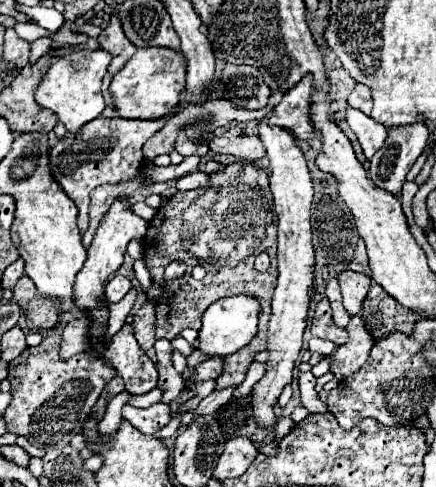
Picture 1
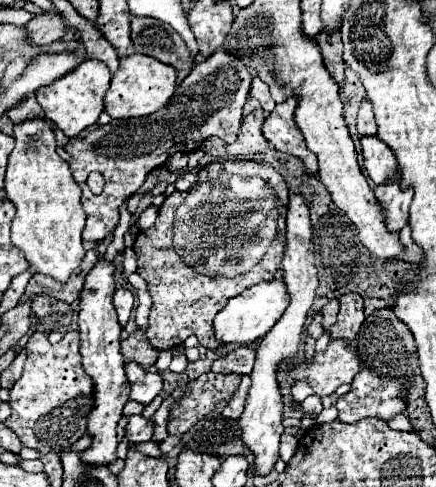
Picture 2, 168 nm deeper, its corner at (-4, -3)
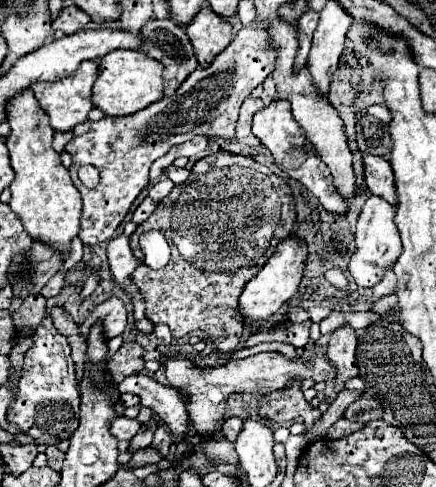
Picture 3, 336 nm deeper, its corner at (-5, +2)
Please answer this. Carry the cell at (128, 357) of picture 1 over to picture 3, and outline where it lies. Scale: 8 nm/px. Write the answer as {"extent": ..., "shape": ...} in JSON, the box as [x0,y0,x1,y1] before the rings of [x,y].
{"extent":[119,374,187,436],"shape":[[[133,374],[127,376],[119,386],[119,392],[131,392],[141,398],[143,406],[149,406],[175,436],[187,434],[187,408],[179,396],[179,392],[171,386],[159,384],[155,378],[147,374]]]}

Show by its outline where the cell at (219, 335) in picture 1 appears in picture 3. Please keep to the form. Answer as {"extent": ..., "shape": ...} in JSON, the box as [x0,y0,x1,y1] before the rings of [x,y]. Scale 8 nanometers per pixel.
{"extent":[237,236,307,322],"shape":[[[291,236],[283,240],[277,246],[277,252],[267,260],[263,270],[249,280],[245,286],[239,304],[237,304],[237,314],[241,320],[251,320],[251,322],[261,322],[271,318],[299,288],[299,282],[303,278],[303,262],[307,258],[307,248],[305,242],[299,240],[297,236]]]}

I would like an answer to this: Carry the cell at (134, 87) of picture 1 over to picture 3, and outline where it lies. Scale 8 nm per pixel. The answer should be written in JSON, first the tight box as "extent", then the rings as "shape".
{"extent":[93,56,163,116],"shape":[[[105,56],[99,62],[99,78],[93,86],[93,104],[107,116],[127,116],[163,98],[163,70],[151,56]]]}

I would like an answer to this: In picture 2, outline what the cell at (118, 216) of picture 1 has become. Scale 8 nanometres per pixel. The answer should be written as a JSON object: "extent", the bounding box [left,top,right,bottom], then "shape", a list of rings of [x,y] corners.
{"extent":[78,259,130,467],"shape":[[[102,259],[86,275],[86,283],[80,293],[80,313],[78,313],[82,367],[90,375],[96,387],[94,405],[88,415],[88,427],[86,427],[86,433],[92,437],[92,445],[82,453],[80,461],[88,465],[96,465],[96,467],[104,467],[116,461],[116,447],[118,447],[116,425],[122,417],[122,407],[128,401],[128,393],[130,393],[128,379],[124,375],[124,359],[120,353],[122,327],[116,321],[112,295],[114,295],[114,265]]]}

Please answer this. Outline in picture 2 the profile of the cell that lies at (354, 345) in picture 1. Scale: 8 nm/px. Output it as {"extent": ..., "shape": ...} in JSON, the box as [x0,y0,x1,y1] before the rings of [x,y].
{"extent":[288,339,360,397],"shape":[[[336,339],[330,341],[328,349],[322,353],[314,353],[310,363],[302,359],[300,363],[292,363],[288,369],[288,385],[306,381],[318,397],[326,397],[342,383],[352,383],[354,375],[360,371],[360,359],[354,345]]]}

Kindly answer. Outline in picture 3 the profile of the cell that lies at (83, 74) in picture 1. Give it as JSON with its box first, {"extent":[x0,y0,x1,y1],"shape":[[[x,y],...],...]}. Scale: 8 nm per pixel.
{"extent":[31,60,99,132],"shape":[[[87,60],[87,62],[81,62],[81,66],[67,78],[63,80],[57,80],[57,82],[35,82],[31,88],[35,92],[35,98],[39,100],[41,108],[49,114],[51,118],[51,128],[53,130],[59,130],[59,132],[67,132],[67,130],[73,130],[77,124],[83,124],[87,120],[87,114],[89,110],[93,108],[93,102],[91,102],[91,88],[95,84],[99,76],[99,68],[93,60]]]}

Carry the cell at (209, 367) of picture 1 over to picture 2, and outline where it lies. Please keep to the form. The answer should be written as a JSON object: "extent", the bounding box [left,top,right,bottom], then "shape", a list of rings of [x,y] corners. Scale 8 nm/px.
{"extent":[152,383,188,443],"shape":[[[182,383],[182,385],[178,385],[172,393],[170,393],[170,397],[166,399],[166,401],[162,401],[162,405],[160,405],[160,409],[152,415],[152,423],[154,423],[154,437],[152,437],[152,441],[156,441],[156,443],[162,443],[166,437],[168,437],[168,433],[166,433],[166,423],[168,423],[168,411],[170,411],[170,407],[172,407],[172,403],[176,401],[176,397],[180,397],[182,395],[182,391],[188,387],[188,383]]]}

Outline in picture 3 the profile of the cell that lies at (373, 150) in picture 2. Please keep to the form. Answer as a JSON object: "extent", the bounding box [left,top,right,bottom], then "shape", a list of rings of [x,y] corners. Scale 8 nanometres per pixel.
{"extent":[365,154,395,204],"shape":[[[367,154],[365,160],[365,180],[371,194],[377,194],[385,198],[389,204],[393,204],[395,198],[395,186],[393,186],[393,170],[389,166],[389,160],[383,156]]]}

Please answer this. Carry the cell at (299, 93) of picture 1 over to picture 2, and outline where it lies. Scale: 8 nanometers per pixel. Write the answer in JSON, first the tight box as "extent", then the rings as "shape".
{"extent":[262,99,318,175],"shape":[[[286,99],[284,103],[276,105],[262,125],[262,135],[272,143],[276,151],[302,159],[304,173],[316,175],[318,159],[308,151],[304,137],[300,135],[300,129],[296,129],[294,111],[296,111],[296,99]]]}

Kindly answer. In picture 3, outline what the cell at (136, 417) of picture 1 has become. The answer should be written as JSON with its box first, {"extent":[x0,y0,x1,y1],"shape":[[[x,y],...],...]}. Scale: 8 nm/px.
{"extent":[111,416,141,440],"shape":[[[117,416],[115,422],[111,424],[111,434],[117,438],[117,440],[131,440],[137,430],[141,428],[139,420],[137,418],[125,418],[125,416]]]}

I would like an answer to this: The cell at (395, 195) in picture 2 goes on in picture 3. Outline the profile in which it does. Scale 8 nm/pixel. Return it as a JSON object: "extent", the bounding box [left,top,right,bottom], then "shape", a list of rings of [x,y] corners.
{"extent":[349,194,401,288],"shape":[[[369,194],[369,198],[365,200],[359,220],[357,220],[355,244],[357,244],[357,252],[349,260],[349,274],[353,276],[353,280],[359,286],[373,288],[381,280],[381,272],[389,264],[393,264],[401,254],[401,238],[399,238],[399,230],[393,222],[393,206],[387,200],[383,200],[381,196]]]}

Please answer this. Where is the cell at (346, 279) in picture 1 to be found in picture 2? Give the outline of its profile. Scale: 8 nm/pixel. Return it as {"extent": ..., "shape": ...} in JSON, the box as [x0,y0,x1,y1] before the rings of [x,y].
{"extent":[330,291,364,343],"shape":[[[348,291],[340,297],[340,311],[338,321],[330,327],[332,339],[344,339],[346,343],[352,343],[364,323],[364,311],[362,311],[362,297]]]}

